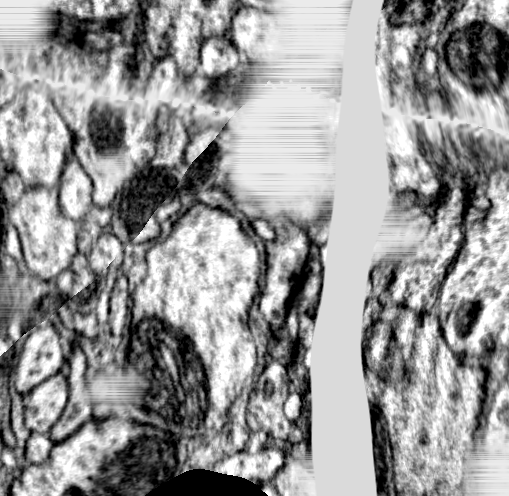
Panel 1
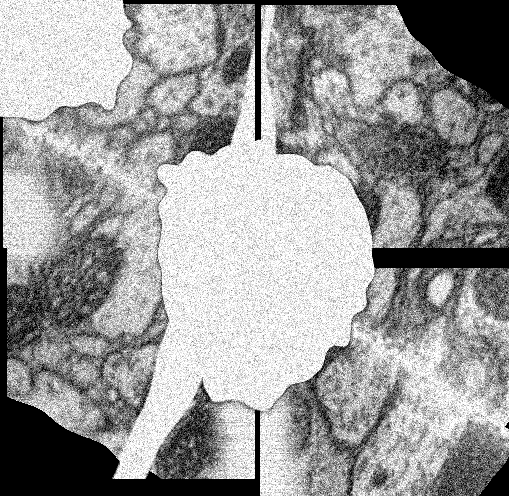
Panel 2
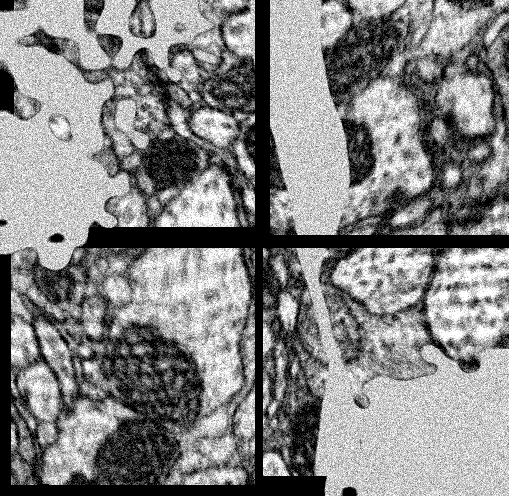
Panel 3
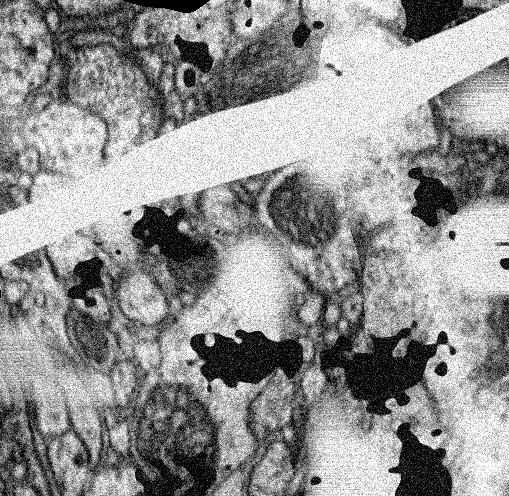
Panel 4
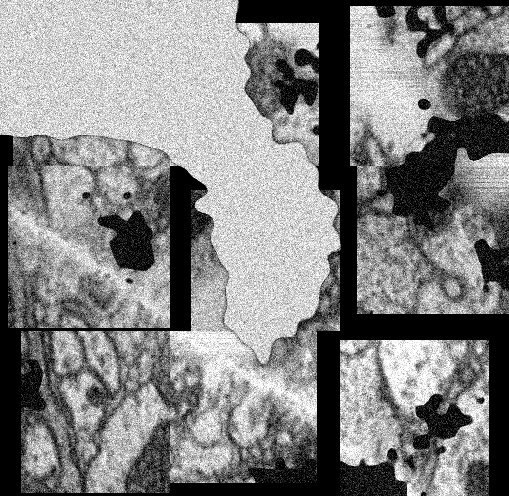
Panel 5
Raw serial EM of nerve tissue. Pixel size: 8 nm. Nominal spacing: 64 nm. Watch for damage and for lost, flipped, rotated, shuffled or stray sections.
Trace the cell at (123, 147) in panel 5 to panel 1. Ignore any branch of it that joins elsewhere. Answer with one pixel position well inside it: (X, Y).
(31, 135)

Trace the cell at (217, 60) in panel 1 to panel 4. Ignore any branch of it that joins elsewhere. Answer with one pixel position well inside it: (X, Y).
(259, 11)

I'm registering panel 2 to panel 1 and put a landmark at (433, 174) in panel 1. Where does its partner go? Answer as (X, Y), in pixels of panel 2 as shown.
(389, 289)

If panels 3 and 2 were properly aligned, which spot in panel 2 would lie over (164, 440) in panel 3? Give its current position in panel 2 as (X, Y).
(37, 319)

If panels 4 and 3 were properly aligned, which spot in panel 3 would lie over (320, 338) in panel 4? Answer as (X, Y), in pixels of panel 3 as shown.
(286, 266)

